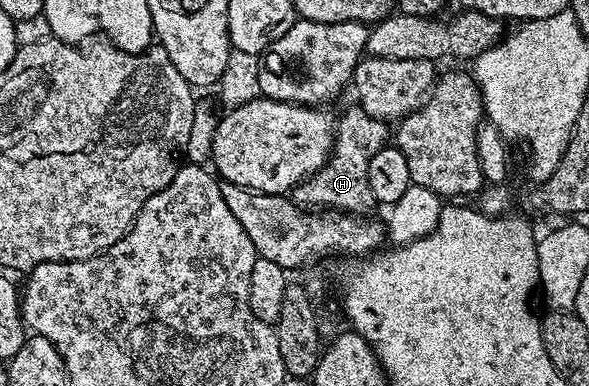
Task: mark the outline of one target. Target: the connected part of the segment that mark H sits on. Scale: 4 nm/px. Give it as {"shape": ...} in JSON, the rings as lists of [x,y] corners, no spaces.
{"shape":[[[351,104],[346,111],[336,118],[334,128],[334,147],[330,149],[330,159],[324,163],[311,178],[294,187],[292,197],[297,206],[301,206],[307,212],[341,212],[343,214],[353,214],[355,216],[366,216],[375,209],[376,203],[372,196],[372,187],[368,185],[368,160],[380,152],[382,146],[387,145],[386,138],[387,123],[378,118],[368,116],[362,107],[357,104]]]}

